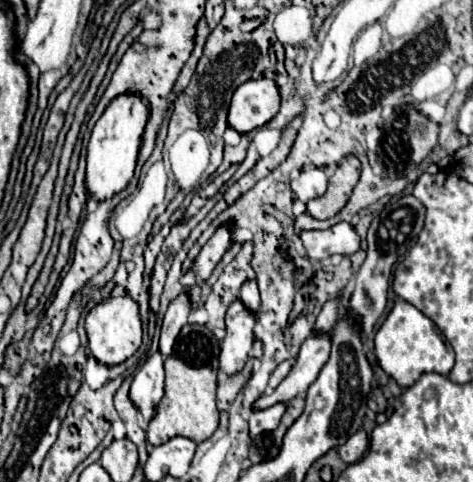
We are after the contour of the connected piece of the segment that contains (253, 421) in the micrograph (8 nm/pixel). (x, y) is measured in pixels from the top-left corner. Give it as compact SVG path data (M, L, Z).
M273 404L273 408L265 408L265 410L253 410L253 414L249 416L249 430L251 436L257 436L261 432L271 432L279 426L281 416L285 414L287 404Z

